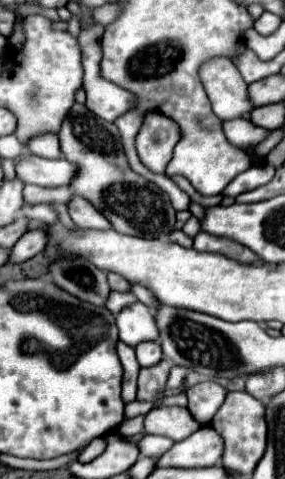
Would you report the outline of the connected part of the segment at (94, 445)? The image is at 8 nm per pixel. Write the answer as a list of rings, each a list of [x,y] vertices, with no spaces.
[[[91,441],[91,443],[79,453],[77,461],[81,461],[81,463],[93,461],[95,457],[99,457],[99,455],[105,451],[105,447],[107,447],[107,441]]]

